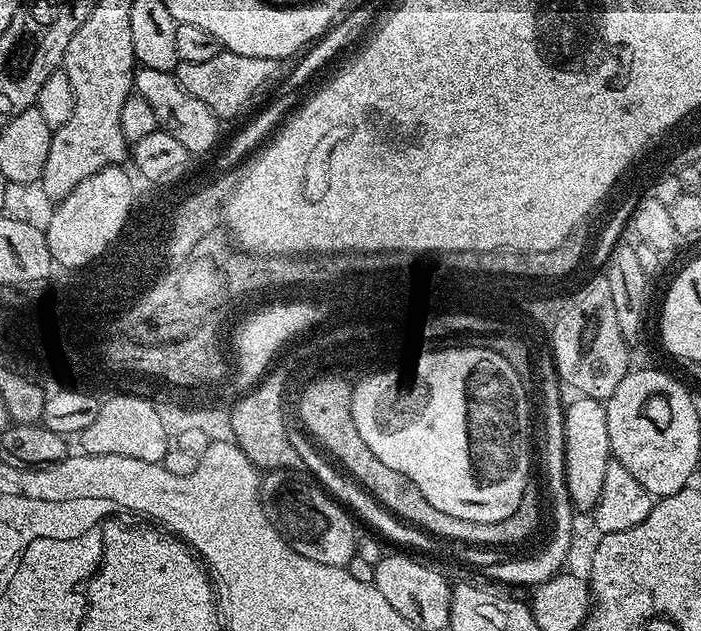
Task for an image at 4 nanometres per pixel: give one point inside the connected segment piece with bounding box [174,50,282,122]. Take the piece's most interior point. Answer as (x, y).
(228, 82)

